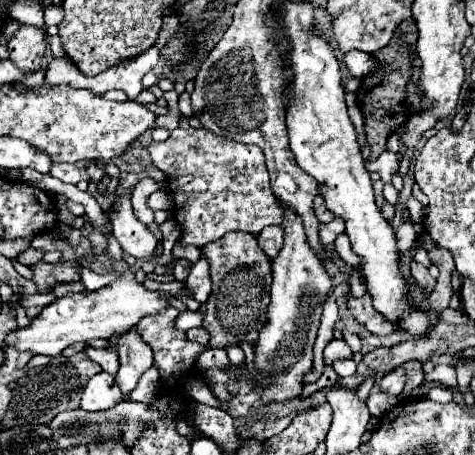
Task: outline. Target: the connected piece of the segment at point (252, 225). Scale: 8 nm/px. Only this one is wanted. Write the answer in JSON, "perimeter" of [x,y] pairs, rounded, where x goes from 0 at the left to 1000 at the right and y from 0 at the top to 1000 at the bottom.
{"perimeter":[[[396,279],[392,288],[362,288],[349,310],[320,310],[312,336],[324,363],[349,380],[366,437],[366,481],[383,503],[375,525],[383,543],[429,543],[484,508],[543,516],[556,499],[594,490],[598,459],[568,415],[547,323],[455,301],[425,279]]]}

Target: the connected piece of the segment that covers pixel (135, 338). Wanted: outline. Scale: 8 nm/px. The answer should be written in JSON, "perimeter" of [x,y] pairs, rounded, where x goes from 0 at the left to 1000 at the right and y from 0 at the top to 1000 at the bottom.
{"perimeter":[[[269,727],[253,745],[248,780],[253,780],[253,811],[244,820],[244,842],[257,855],[257,868],[269,873],[286,855],[299,820],[316,811],[316,802],[324,798],[320,767],[299,749],[295,736]]]}

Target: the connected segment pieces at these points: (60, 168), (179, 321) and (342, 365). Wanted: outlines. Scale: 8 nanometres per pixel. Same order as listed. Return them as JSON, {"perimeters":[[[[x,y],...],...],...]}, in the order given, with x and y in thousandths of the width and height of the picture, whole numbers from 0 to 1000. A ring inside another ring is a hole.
{"perimeters":[[[[114,358],[105,376],[118,376],[118,389],[135,402],[164,402],[173,393],[168,367],[156,358]]],[[[379,684],[379,692],[366,705],[366,719],[379,727],[396,727],[404,719],[421,719],[425,714],[425,688],[417,684]]],[[[741,789],[733,793],[707,793],[707,802],[699,802],[699,811],[716,824],[716,829],[737,829],[749,815],[749,798]]]]}

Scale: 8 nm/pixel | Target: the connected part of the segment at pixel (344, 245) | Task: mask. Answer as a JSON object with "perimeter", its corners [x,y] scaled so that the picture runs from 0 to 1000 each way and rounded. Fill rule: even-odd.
{"perimeter":[[[720,512],[720,516],[703,530],[703,538],[707,538],[712,560],[716,560],[733,582],[745,582],[745,587],[758,582],[758,565],[741,552],[741,538],[737,538],[737,525],[733,525],[728,512]]]}

